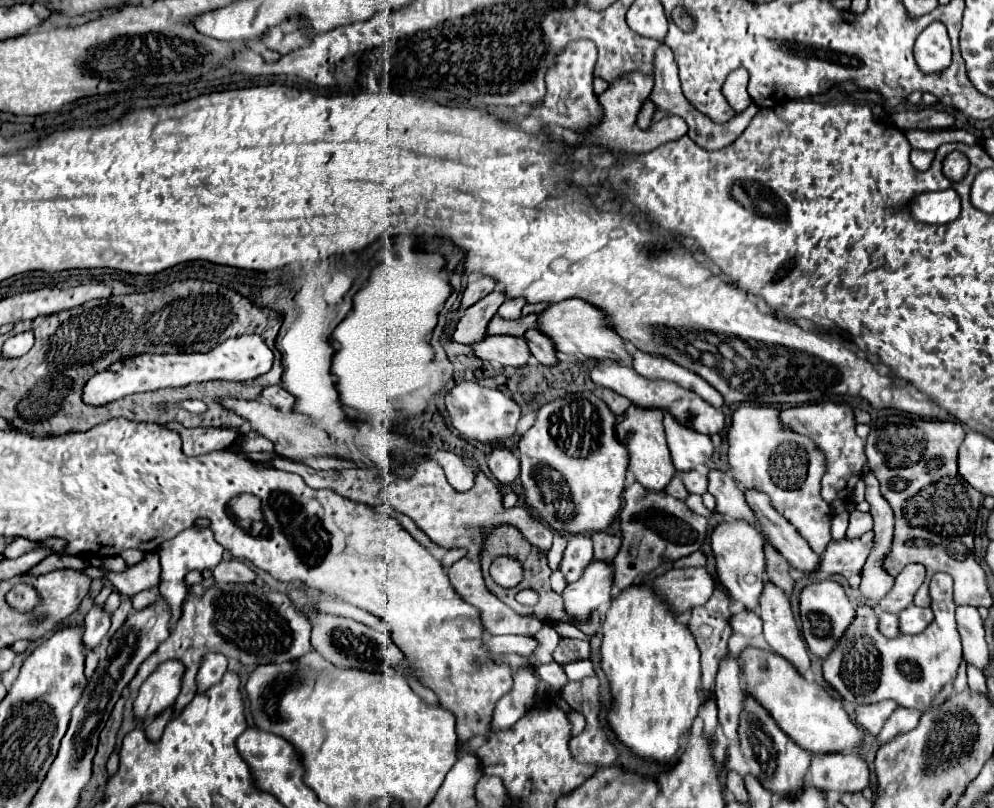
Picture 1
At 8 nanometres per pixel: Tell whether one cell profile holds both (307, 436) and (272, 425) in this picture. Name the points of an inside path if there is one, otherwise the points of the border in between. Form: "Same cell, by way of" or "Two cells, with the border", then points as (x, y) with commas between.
Same cell, by way of (290, 434)

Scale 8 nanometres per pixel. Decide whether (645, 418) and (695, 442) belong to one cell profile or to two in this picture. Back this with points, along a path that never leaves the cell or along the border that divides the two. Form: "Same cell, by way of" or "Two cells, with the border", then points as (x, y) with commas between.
Two cells, with the border (664, 412), (663, 423), (666, 433), (666, 440), (668, 443), (668, 448), (671, 454), (673, 465), (675, 466), (677, 473)

